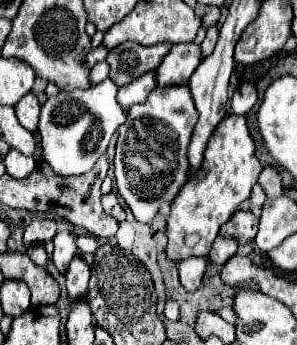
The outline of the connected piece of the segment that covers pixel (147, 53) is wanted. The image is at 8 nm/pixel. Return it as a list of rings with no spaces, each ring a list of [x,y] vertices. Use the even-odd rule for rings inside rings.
[[[124,42],[116,46],[106,62],[110,64],[110,78],[118,86],[126,86],[138,76],[146,74],[148,70],[156,70],[162,62],[162,58],[168,54],[172,44],[154,44],[154,46],[142,46],[136,42]]]

